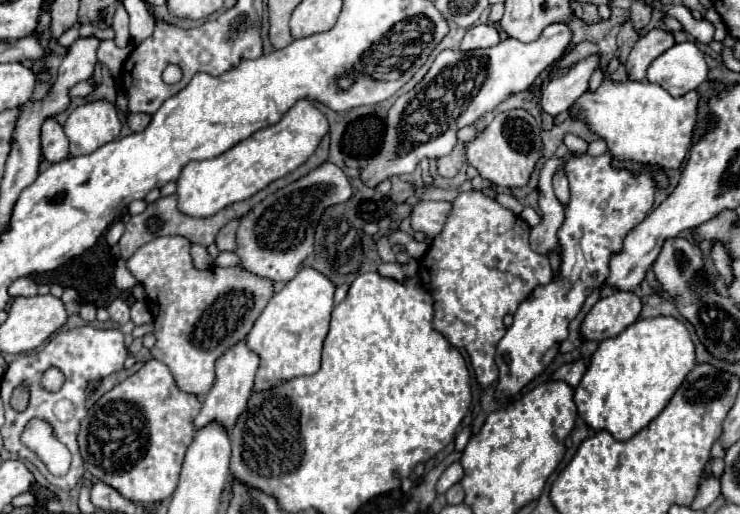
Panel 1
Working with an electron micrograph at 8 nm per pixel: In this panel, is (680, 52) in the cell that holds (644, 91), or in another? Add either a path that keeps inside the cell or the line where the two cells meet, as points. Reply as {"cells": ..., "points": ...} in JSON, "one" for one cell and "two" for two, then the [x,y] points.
{"cells":"two","points":[[647,80],[651,83],[658,83],[673,97],[682,97],[693,89],[697,90]]}

